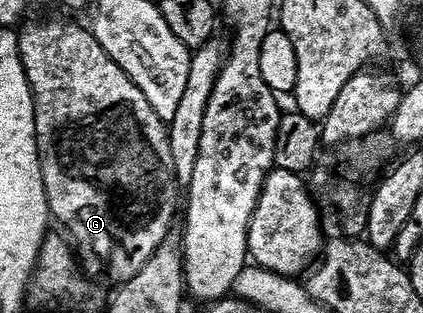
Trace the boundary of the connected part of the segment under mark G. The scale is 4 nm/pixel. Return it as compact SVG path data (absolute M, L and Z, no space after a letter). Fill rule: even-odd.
M43 19L40 23L31 23L24 31L18 32L19 56L21 65L25 69L25 77L29 81L31 96L35 102L35 144L39 150L39 164L41 165L41 181L43 192L47 198L47 209L52 220L55 219L64 227L66 238L73 244L78 258L88 268L100 263L103 271L112 279L115 285L131 279L149 261L149 257L162 245L164 239L172 234L171 222L176 222L177 212L181 207L181 184L175 180L173 169L173 153L169 153L169 137L164 120L153 113L153 105L145 101L145 93L137 89L137 85L116 63L101 49L97 37L91 34L86 26L78 27L75 23L66 23L63 19Z

